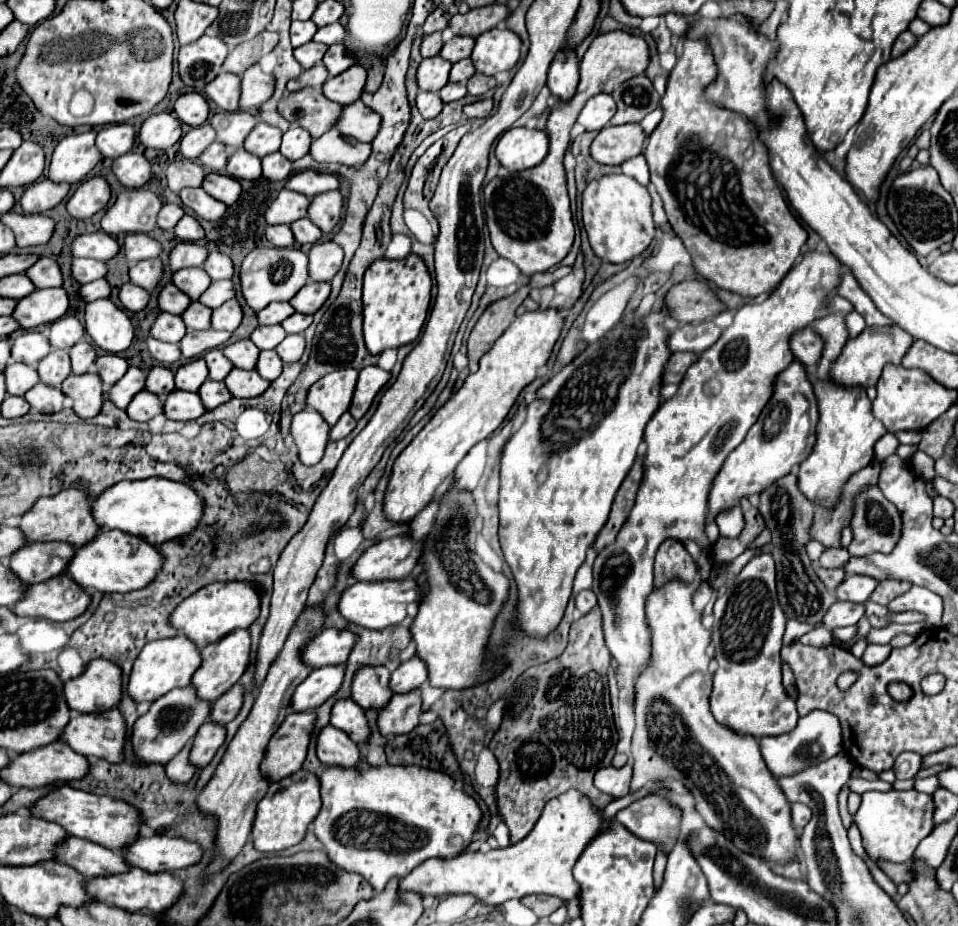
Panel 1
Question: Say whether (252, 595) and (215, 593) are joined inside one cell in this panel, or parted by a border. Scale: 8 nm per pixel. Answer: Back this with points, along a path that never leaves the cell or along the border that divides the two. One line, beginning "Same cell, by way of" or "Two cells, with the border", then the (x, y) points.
Same cell, by way of (215, 594)

